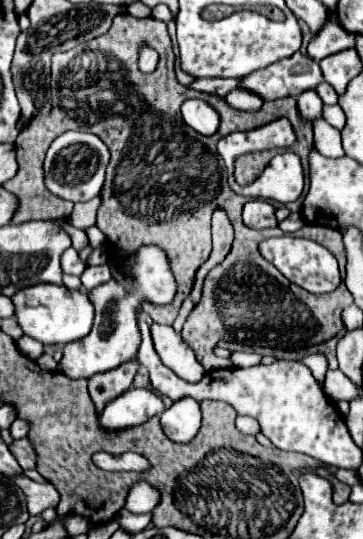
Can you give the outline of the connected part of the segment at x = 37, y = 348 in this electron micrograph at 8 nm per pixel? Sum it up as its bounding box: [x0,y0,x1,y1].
[17,336,44,360]

